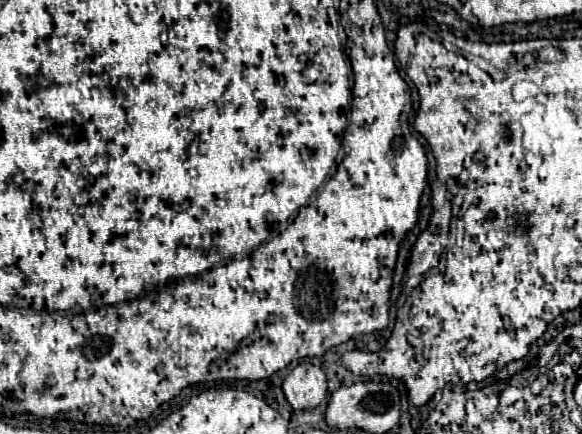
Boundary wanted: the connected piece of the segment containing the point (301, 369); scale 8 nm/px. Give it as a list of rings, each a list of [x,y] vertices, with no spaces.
[[[299,363],[283,381],[283,391],[295,411],[315,409],[327,397],[327,377],[317,365]]]

